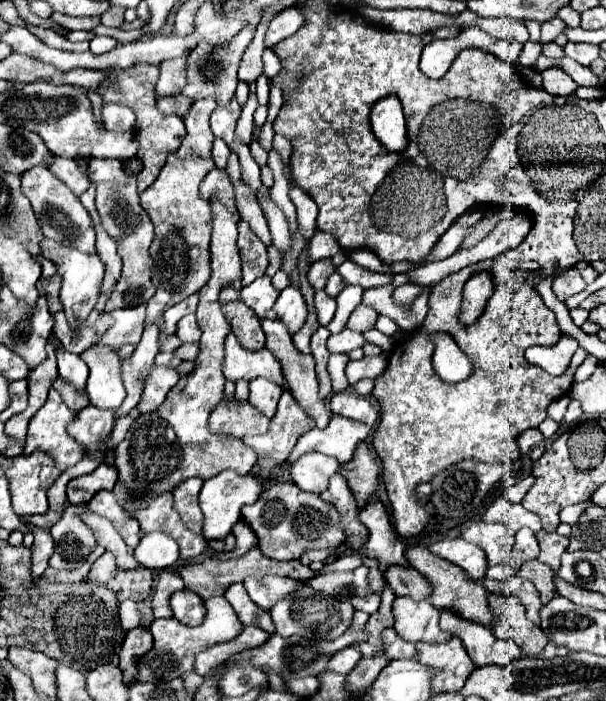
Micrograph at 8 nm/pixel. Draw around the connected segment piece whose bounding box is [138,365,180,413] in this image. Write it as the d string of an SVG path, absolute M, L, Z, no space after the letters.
M152 365L150 371L144 375L144 391L138 403L140 413L154 411L154 407L158 407L164 401L166 393L178 383L178 379L180 379L180 373L176 369Z

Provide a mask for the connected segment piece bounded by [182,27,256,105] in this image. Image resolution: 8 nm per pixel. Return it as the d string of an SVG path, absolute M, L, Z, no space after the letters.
M244 27L238 35L234 35L224 47L216 45L212 49L206 49L206 43L198 43L196 49L192 49L188 53L188 77L186 77L186 87L182 89L182 95L190 97L190 99L204 99L204 97L214 97L218 101L218 105L226 105L236 91L236 71L242 59L242 53L246 51L246 47L250 45L250 41L254 39L254 31L256 27Z

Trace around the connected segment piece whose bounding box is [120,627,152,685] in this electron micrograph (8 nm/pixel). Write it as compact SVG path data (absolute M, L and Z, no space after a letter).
M134 627L126 633L122 651L120 651L120 669L124 671L126 685L132 685L136 673L136 659L152 649L150 631L144 627Z

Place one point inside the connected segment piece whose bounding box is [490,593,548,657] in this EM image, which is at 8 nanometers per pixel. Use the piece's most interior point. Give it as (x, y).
(511, 623)

